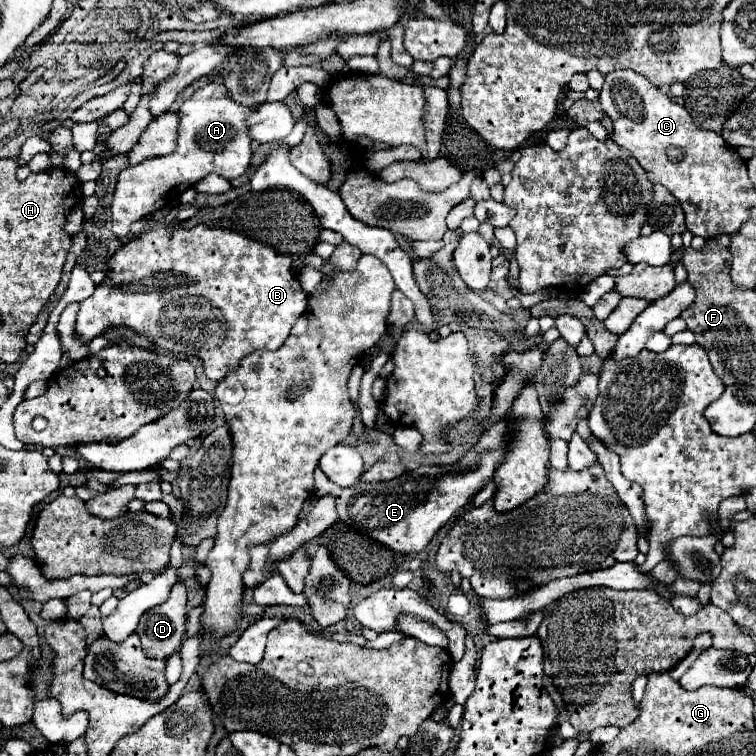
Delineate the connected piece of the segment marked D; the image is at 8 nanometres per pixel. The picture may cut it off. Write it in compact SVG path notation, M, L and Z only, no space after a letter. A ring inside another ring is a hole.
M178 581L168 599L140 617L136 629L144 655L150 659L168 659L184 641L186 633L186 587Z

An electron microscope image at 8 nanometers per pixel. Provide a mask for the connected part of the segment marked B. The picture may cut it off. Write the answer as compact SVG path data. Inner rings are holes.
M160 225L150 231L142 231L138 237L134 237L130 243L122 245L108 261L108 275L106 279L96 285L96 291L80 303L78 321L76 321L76 333L82 341L90 341L98 335L104 335L110 327L128 327L136 335L144 335L154 347L170 351L170 353L182 353L182 355L194 355L204 361L204 373L210 379L220 381L230 369L236 369L240 365L240 359L246 355L258 351L258 349L278 349L284 339L290 335L292 325L296 323L296 317L306 311L306 293L300 287L300 281L294 273L292 259L284 257L284 253L276 253L270 245L260 245L260 241L252 241L252 237L244 237L244 233L232 233L232 229L212 229L210 225L196 225L192 229L184 229L180 225Z

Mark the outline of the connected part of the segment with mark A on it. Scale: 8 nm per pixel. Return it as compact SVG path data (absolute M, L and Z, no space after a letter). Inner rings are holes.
M208 83L182 103L178 109L178 139L176 151L162 157L146 159L120 173L112 195L112 231L116 235L128 235L130 225L156 209L178 199L188 187L204 179L208 173L218 173L226 179L240 177L250 165L250 135L246 127L248 115L254 107L242 107L230 99L228 89L222 83Z

